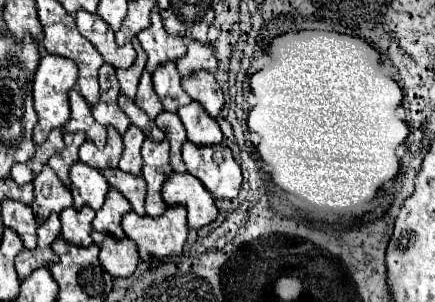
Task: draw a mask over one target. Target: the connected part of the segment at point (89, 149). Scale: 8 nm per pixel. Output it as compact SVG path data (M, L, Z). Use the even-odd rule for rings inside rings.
M108 128L108 142L104 150L98 150L94 142L84 142L80 146L80 160L92 168L118 168L118 160L122 156L122 136L116 128Z

